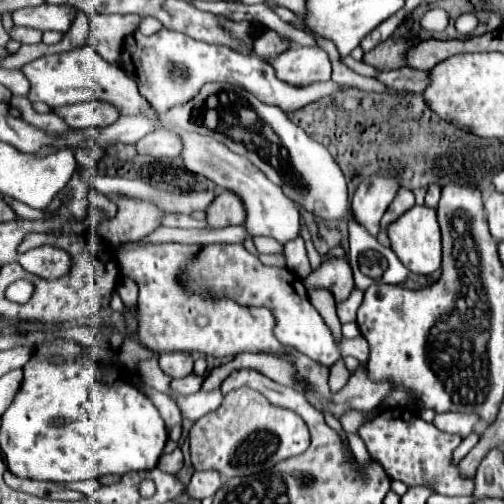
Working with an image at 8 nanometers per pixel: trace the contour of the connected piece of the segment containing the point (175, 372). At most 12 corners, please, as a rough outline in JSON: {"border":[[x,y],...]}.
{"border":[[160,353],[166,375],[180,379],[192,373],[190,353]]}

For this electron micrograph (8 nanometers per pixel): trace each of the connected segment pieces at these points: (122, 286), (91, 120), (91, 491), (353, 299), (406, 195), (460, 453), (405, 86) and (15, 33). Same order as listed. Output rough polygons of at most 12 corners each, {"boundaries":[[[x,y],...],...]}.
{"boundaries":[[[124,277],[118,294],[129,308],[137,302],[138,287]],[[88,101],[52,109],[72,129],[106,127],[116,107]],[[98,479],[60,483],[66,489],[94,497],[102,483]],[[354,289],[337,304],[341,324],[356,321],[362,293]],[[400,189],[386,215],[382,229],[398,219],[410,207],[414,207],[414,193]],[[476,433],[462,439],[454,449],[454,463],[458,463],[466,453],[478,443]],[[410,67],[380,71],[376,77],[394,91],[422,93],[426,71]],[[14,27],[10,35],[18,43],[40,43],[42,31]]]}

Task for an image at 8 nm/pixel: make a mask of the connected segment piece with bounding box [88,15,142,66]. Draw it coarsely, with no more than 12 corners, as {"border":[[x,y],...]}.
{"border":[[92,15],[88,45],[120,66],[138,15]]}

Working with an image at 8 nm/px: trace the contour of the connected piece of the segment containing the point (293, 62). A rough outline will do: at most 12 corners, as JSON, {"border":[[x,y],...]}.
{"border":[[318,47],[280,53],[276,77],[294,87],[328,81],[332,65]]}

